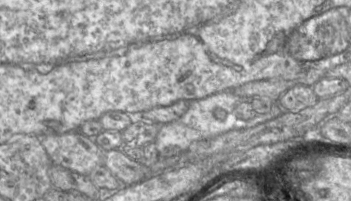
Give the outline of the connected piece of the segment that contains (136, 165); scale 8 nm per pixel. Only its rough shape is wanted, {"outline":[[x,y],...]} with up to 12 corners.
{"outline":[[121,149],[104,151],[104,165],[122,185],[149,175]]}

